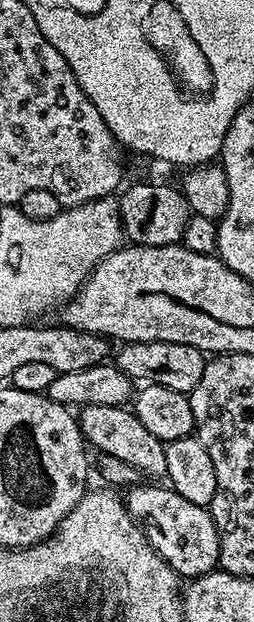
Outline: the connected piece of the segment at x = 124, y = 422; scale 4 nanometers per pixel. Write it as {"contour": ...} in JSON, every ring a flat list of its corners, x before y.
{"contour":[[94,405,93,407,82,407,78,411,78,422,80,432,84,435,85,444,89,448,96,447,95,450,102,454,109,454,111,457,118,457,118,460,132,465,140,472,141,476,149,477,156,481,166,476,166,444,154,433,149,433,146,425,138,421,136,414,127,406,111,407,110,405]]}

